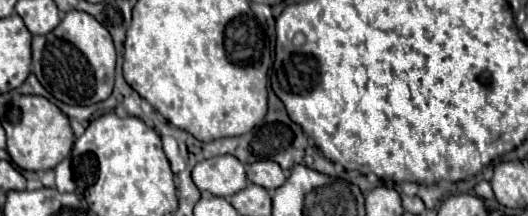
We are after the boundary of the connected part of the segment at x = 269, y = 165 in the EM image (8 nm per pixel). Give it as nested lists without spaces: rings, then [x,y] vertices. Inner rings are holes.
[[[260,160],[254,164],[246,164],[248,180],[266,188],[268,192],[274,192],[286,182],[286,172],[280,168],[280,164],[272,160]]]

